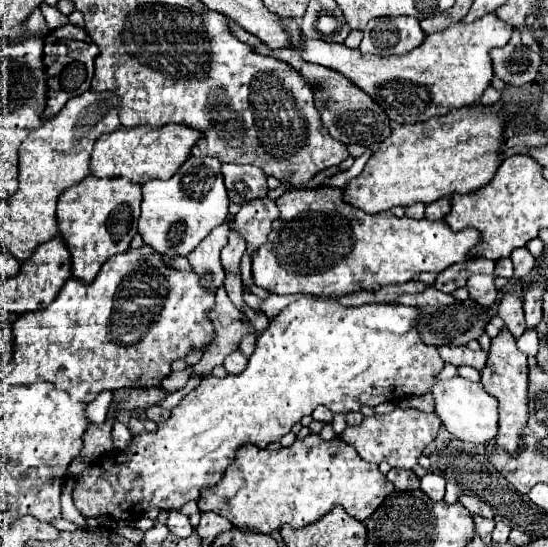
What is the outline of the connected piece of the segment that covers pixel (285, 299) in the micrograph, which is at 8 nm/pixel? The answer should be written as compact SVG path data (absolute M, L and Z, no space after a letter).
M271 294L267 300L263 300L263 306L261 306L263 314L267 318L273 318L273 316L277 316L283 310L283 306L291 304L297 298L299 298L299 294L287 294L287 296L283 296L283 294Z

